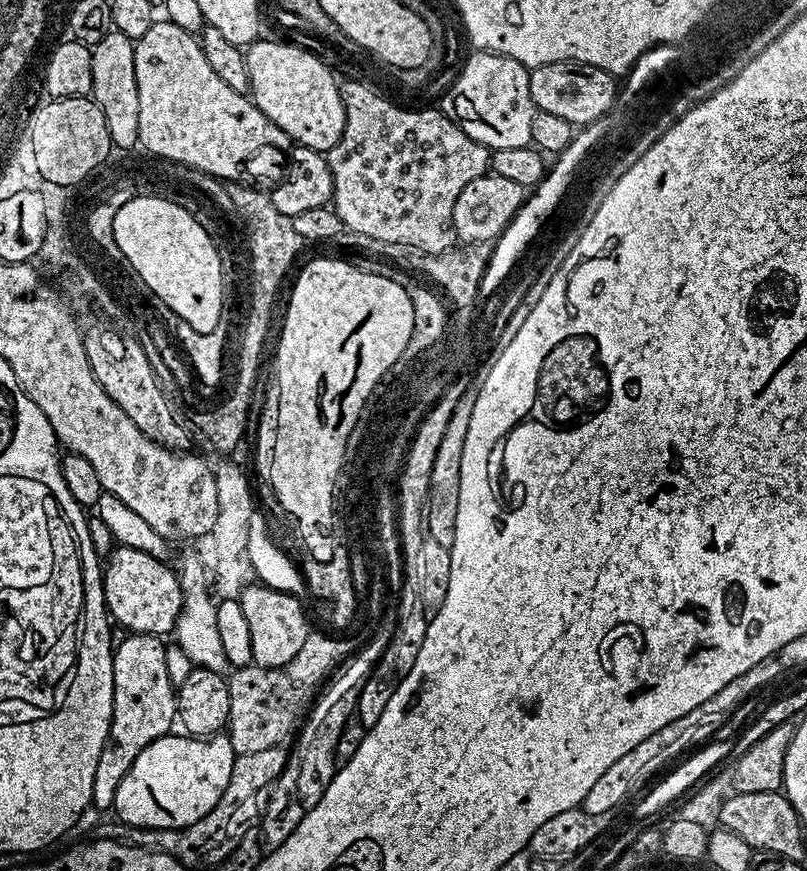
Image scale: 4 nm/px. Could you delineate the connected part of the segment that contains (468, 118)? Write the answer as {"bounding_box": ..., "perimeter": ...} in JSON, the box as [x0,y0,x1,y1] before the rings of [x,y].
{"bounding_box":[438,50,534,150],"perimeter":[[[476,50],[473,53],[461,66],[444,101],[438,104],[439,111],[449,116],[467,136],[485,144],[490,150],[531,145],[534,105],[530,98],[529,69],[514,58],[500,56],[496,52]]]}

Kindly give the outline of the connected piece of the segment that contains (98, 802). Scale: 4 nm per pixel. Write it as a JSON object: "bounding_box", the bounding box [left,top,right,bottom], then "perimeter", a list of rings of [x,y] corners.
{"bounding_box":[91,634,177,808],"perimeter":[[[128,634],[125,640],[115,645],[112,653],[112,669],[114,670],[114,696],[112,698],[112,725],[108,731],[108,741],[102,746],[98,764],[94,770],[92,782],[91,807],[112,808],[118,786],[122,778],[130,770],[134,758],[150,742],[169,735],[177,723],[176,692],[170,674],[166,670],[166,644],[161,637],[147,636],[146,634]]]}

